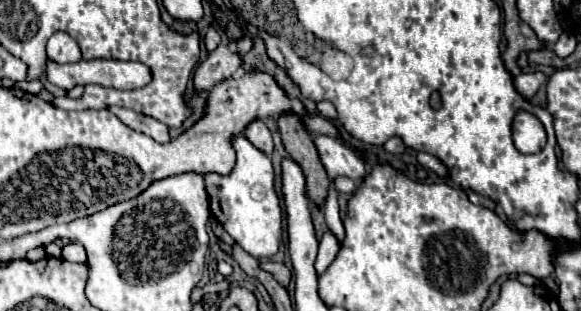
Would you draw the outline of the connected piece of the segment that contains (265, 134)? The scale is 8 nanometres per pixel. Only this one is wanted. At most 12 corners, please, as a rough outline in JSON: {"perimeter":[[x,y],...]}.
{"perimeter":[[253,121],[245,129],[259,151],[271,157],[273,137],[263,121]]}

